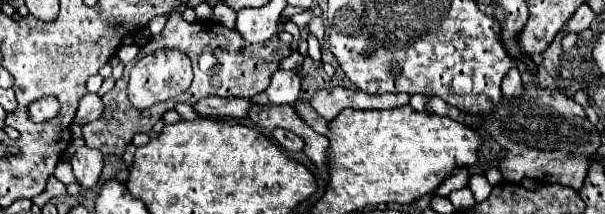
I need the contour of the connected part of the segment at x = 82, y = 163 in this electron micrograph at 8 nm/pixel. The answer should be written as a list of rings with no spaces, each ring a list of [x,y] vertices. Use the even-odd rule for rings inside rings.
[[[83,145],[71,157],[71,165],[73,165],[73,173],[75,173],[77,181],[83,187],[91,189],[99,181],[99,173],[103,169],[103,155],[97,149]]]

